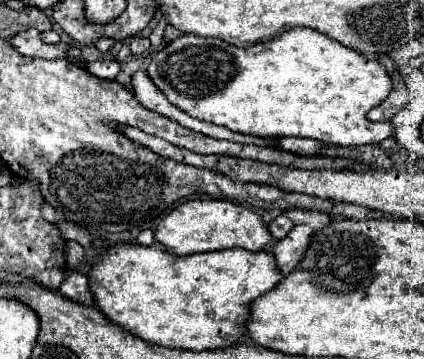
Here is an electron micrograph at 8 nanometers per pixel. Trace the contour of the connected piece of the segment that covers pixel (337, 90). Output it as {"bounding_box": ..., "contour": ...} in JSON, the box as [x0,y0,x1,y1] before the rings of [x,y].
{"bounding_box":[148,29,394,147],"contour":[[[290,29],[280,37],[256,43],[248,49],[234,47],[222,39],[182,35],[154,55],[148,75],[168,101],[190,117],[228,127],[236,133],[256,137],[308,137],[324,145],[340,147],[370,145],[392,135],[388,121],[372,123],[366,119],[366,113],[374,105],[380,105],[394,89],[390,73],[378,61],[372,61],[350,47],[338,45],[338,41],[332,41],[316,29]]]}

